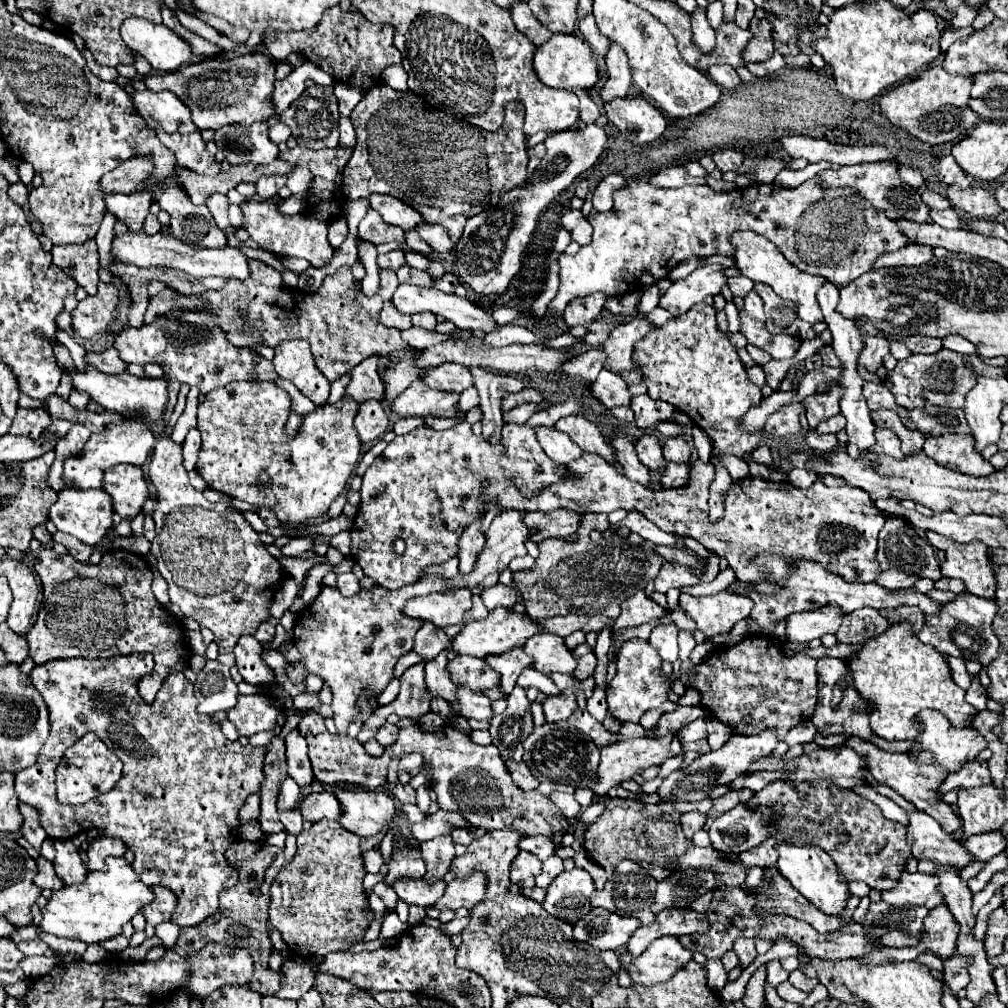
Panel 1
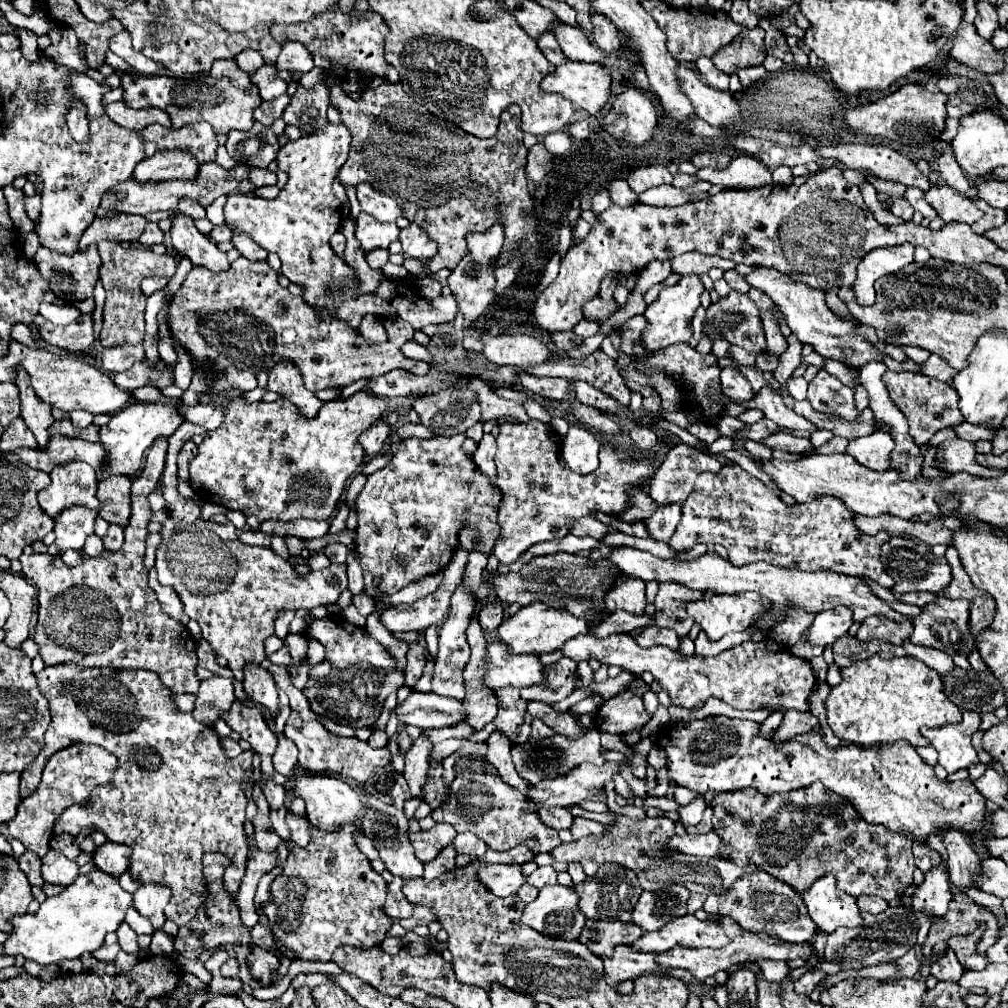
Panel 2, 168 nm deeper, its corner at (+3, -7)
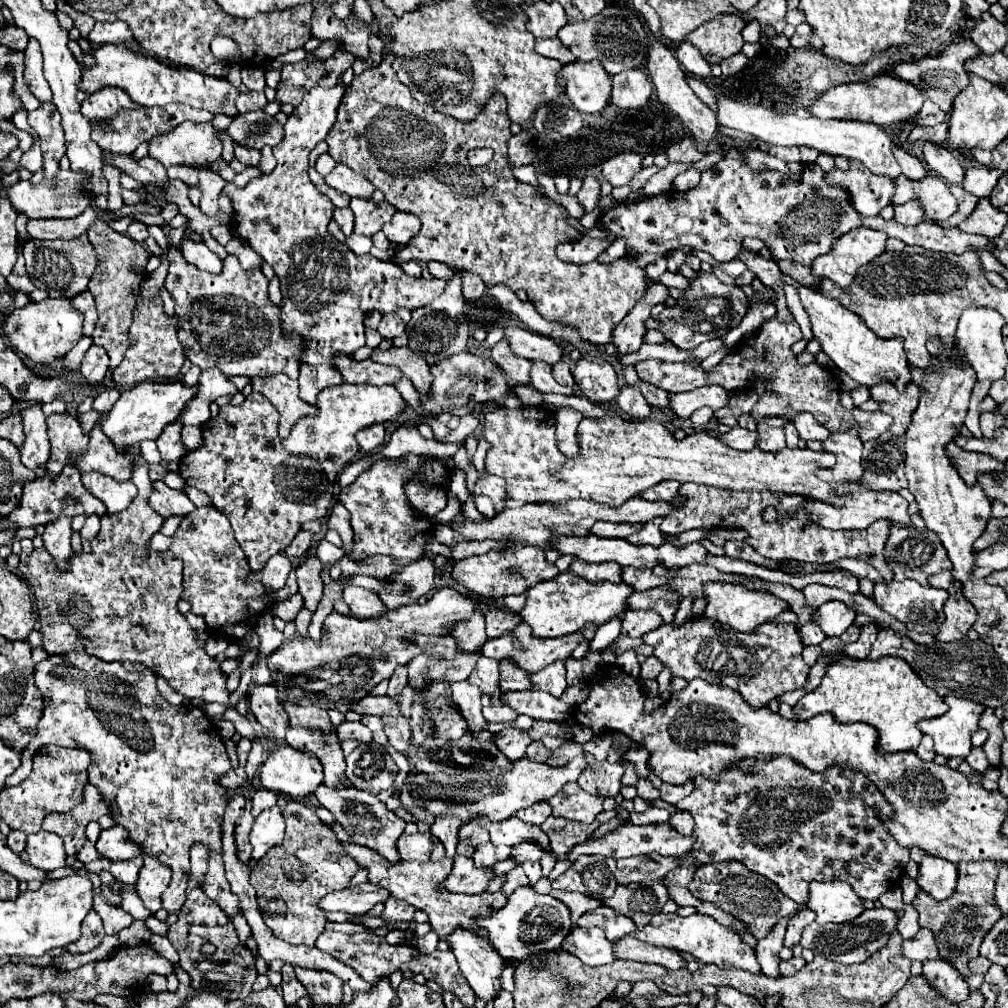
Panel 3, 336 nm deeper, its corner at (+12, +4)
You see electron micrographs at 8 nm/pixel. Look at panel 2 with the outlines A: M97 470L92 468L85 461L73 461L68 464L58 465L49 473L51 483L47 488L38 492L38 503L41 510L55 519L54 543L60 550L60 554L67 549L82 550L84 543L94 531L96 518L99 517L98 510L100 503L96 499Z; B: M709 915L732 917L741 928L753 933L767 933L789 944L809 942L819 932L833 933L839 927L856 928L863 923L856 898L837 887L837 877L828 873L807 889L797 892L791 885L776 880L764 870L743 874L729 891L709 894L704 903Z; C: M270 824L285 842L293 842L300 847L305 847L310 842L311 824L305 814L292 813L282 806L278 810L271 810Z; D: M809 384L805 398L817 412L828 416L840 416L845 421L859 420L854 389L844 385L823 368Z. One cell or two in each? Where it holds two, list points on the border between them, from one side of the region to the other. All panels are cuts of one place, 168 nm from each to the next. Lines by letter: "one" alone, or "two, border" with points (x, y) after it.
A: two, border (97, 511), (82, 505), (72, 504), (64, 508), (54, 518)
B: two, border (799, 892), (798, 894), (805, 904), (808, 915), (819, 931)
C: two, border (288, 810), (284, 817), (288, 827), (288, 840)
D: one

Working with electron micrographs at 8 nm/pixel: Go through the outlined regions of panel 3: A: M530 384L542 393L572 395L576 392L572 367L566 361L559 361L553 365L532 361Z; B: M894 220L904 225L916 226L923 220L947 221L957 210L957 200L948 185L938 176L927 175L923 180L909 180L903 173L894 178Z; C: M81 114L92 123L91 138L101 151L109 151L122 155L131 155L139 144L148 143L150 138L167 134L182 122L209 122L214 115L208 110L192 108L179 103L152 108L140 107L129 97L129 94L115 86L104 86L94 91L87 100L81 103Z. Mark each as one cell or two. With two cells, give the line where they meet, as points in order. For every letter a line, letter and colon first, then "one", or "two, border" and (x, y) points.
A: two, border (552, 365), (551, 375), (555, 380), (558, 383), (574, 388)
B: two, border (894, 205), (908, 200), (915, 200), (923, 209)
C: two, border (138, 106), (120, 108), (112, 117), (101, 118), (92, 123)

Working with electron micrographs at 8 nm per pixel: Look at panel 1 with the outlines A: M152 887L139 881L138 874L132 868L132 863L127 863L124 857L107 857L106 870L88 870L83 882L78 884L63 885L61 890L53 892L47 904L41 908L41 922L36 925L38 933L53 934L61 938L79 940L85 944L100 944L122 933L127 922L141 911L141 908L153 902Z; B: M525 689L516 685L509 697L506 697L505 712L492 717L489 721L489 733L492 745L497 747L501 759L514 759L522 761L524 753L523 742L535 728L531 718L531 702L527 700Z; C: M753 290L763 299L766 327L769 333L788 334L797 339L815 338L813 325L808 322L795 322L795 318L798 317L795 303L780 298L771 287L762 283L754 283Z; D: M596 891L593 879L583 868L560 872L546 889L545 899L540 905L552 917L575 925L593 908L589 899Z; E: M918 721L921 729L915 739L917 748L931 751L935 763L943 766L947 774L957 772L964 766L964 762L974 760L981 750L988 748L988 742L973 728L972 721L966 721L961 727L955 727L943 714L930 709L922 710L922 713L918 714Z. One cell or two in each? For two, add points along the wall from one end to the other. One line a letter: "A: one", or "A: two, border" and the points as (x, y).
A: one
B: one
C: one
D: one
E: one

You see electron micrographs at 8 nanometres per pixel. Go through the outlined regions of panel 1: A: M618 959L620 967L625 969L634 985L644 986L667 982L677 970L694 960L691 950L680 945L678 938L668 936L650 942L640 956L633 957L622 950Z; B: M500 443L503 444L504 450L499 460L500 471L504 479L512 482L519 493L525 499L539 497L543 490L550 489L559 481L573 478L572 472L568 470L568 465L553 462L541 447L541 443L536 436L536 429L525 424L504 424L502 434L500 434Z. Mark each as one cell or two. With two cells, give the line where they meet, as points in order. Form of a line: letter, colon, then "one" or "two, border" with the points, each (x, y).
A: one
B: one

